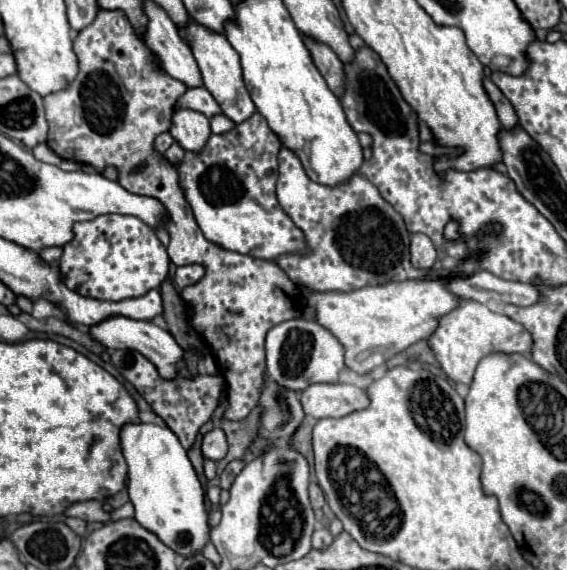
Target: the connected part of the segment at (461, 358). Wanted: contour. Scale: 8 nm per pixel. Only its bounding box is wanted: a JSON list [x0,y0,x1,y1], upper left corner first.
[428,300,532,384]

